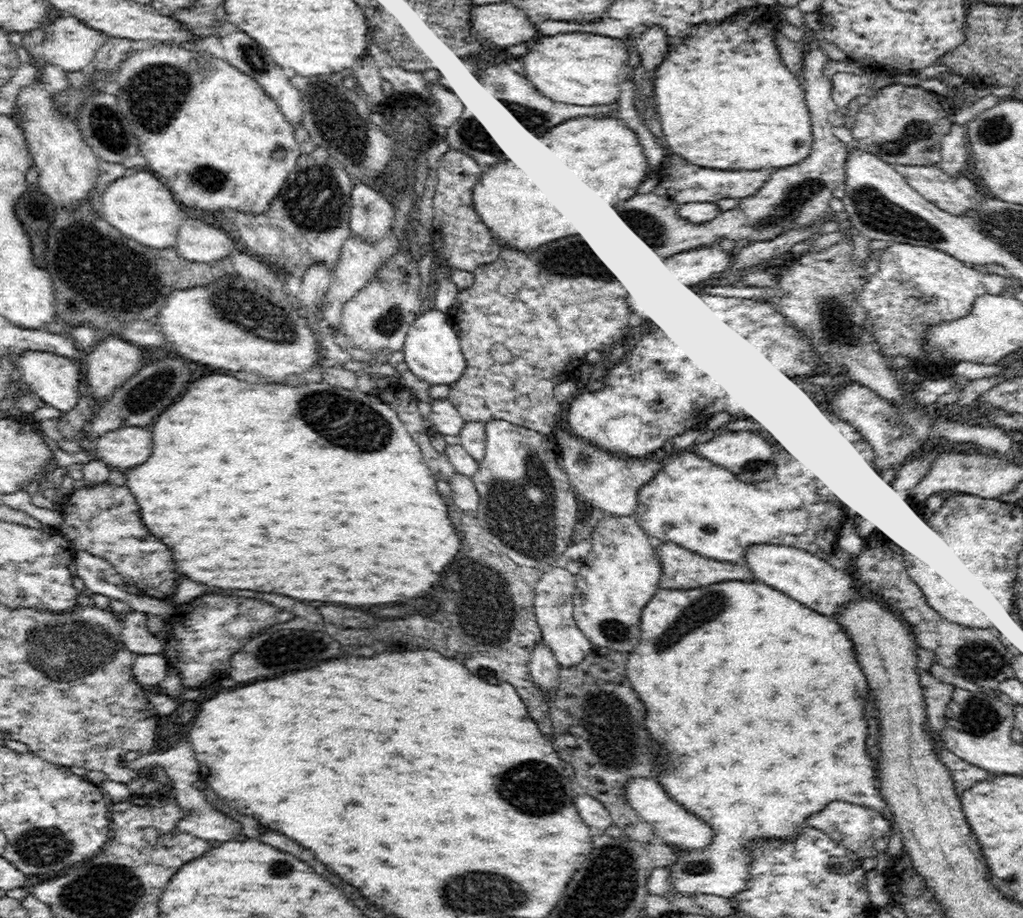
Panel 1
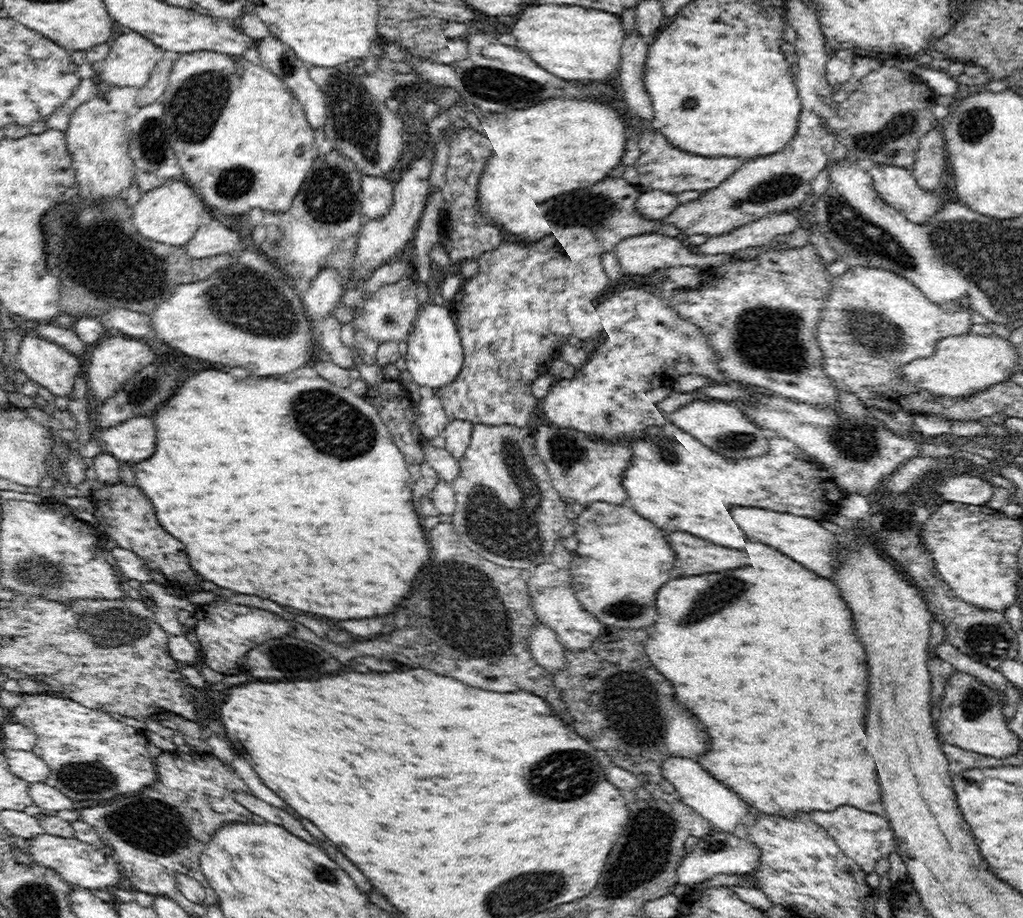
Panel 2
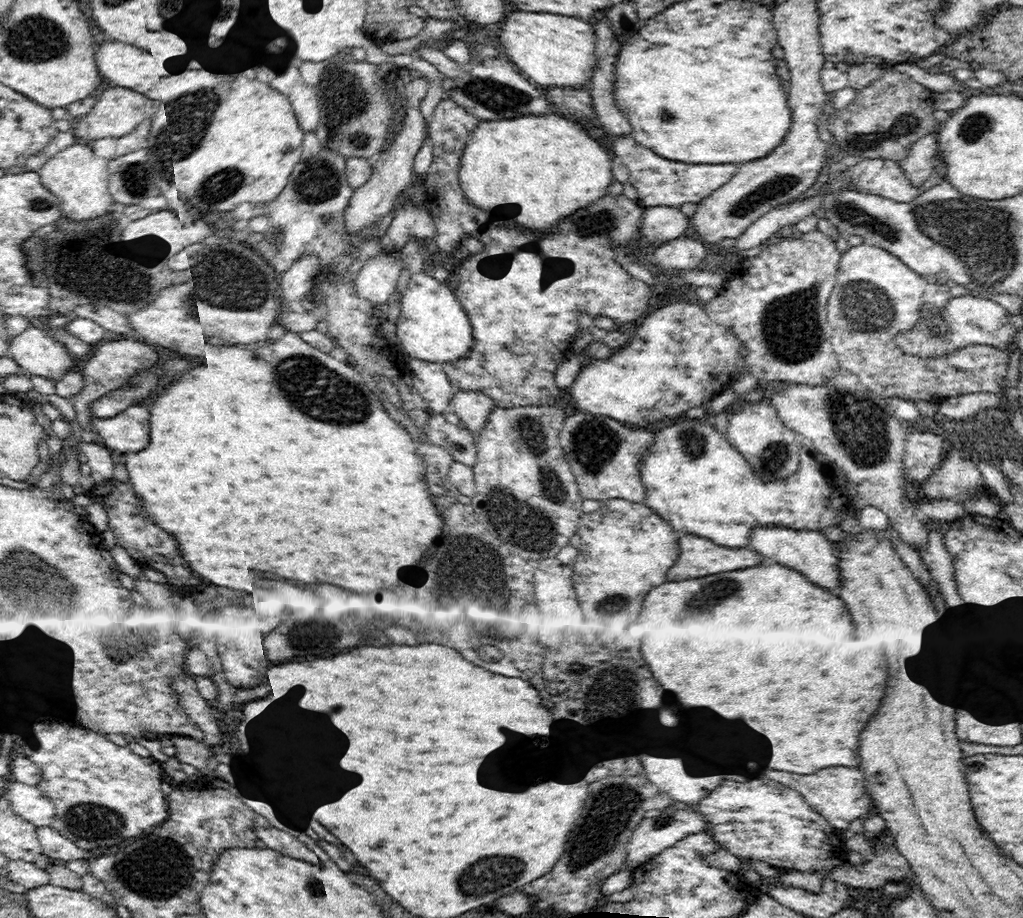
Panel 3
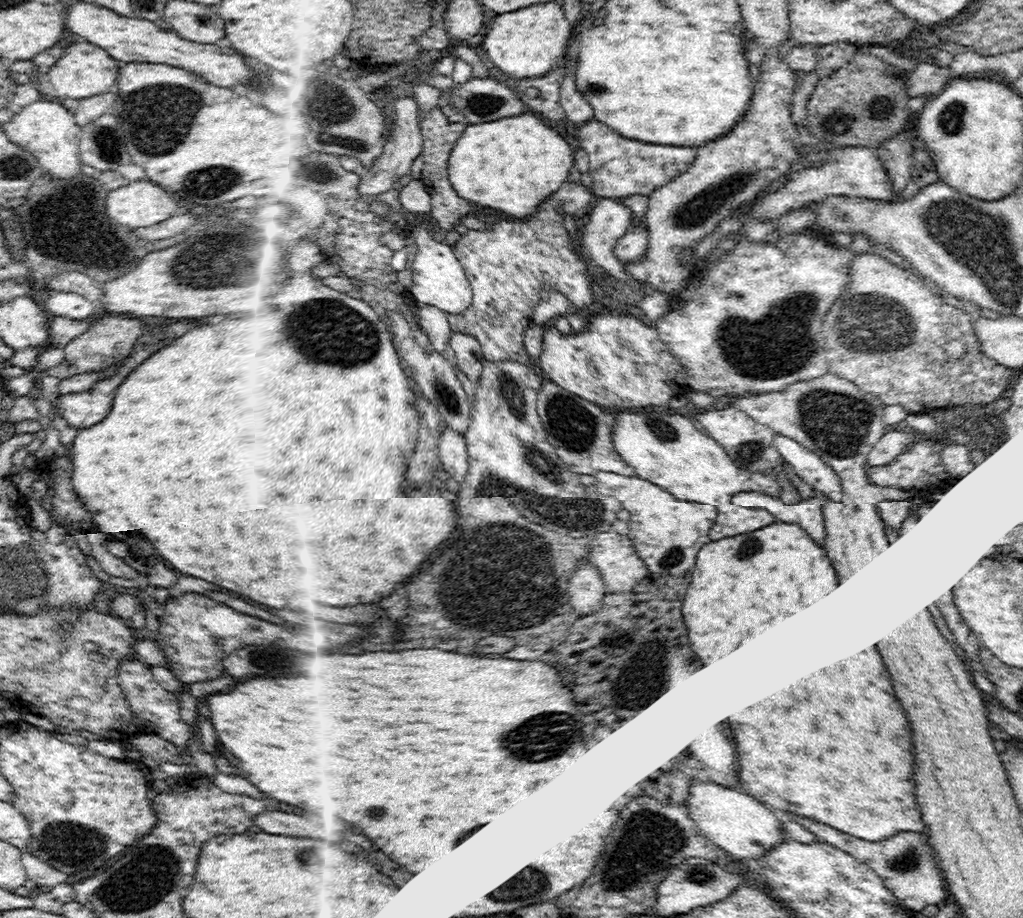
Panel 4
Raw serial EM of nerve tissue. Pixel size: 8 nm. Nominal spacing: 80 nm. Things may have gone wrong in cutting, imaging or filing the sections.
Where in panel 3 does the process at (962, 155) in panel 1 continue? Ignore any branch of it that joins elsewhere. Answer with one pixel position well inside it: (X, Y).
(920, 164)

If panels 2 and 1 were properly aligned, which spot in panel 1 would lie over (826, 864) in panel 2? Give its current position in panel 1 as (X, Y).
(813, 865)

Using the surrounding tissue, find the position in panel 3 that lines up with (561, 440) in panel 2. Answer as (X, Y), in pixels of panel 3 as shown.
(592, 432)

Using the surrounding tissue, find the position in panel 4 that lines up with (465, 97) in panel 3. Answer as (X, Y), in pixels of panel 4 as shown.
(452, 109)

